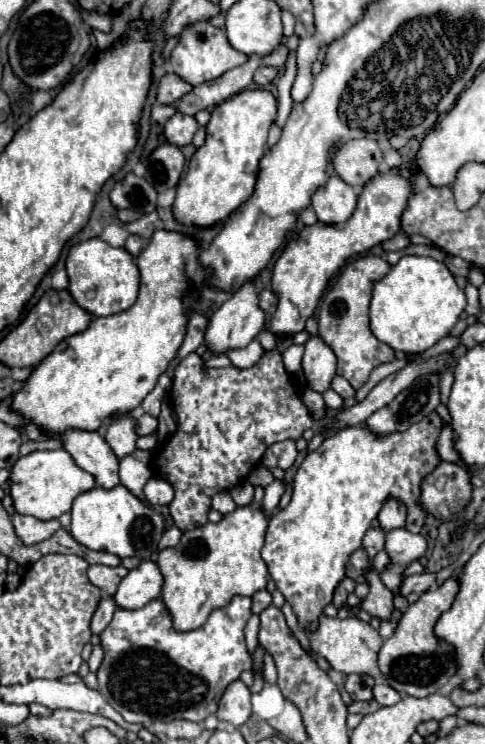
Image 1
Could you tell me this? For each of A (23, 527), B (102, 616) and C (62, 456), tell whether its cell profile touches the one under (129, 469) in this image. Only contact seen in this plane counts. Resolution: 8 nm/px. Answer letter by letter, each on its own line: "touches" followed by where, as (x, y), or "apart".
A: apart
B: apart
C: apart

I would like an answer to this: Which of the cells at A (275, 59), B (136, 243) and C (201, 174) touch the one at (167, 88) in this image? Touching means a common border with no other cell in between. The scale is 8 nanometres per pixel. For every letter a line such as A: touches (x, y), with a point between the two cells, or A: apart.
A: touches (182, 95)
B: apart
C: apart

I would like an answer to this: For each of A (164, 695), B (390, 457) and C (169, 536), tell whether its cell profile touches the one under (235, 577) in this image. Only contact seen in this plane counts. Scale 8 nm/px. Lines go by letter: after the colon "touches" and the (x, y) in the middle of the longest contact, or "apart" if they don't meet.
A: touches (205, 620)
B: touches (263, 546)
C: touches (174, 545)

